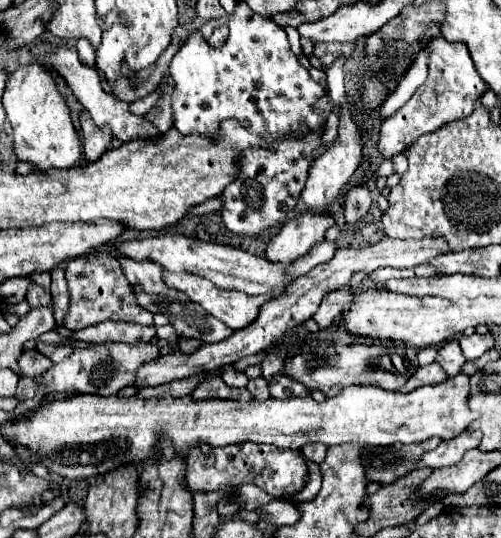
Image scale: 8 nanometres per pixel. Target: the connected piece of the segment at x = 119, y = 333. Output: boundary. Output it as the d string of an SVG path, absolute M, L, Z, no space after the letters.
M103 321L93 327L85 327L77 331L73 337L87 343L105 343L105 341L151 341L155 337L155 327L143 327L137 323L121 323L121 321Z

